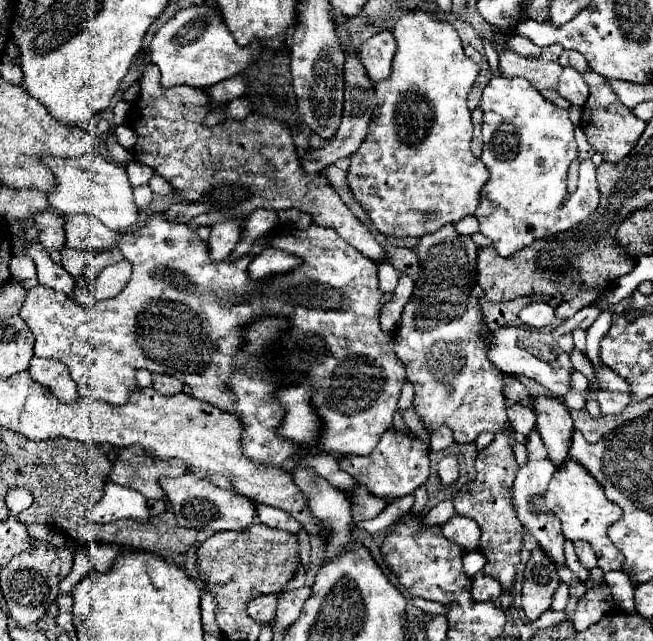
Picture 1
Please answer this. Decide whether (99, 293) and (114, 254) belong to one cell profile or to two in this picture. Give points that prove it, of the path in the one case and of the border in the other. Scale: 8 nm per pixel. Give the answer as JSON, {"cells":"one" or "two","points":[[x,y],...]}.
{"cells":"two","points":[[88,285],[92,281],[94,281],[94,279],[98,277],[98,275],[106,267],[109,267],[114,263],[122,261],[123,258]]}

